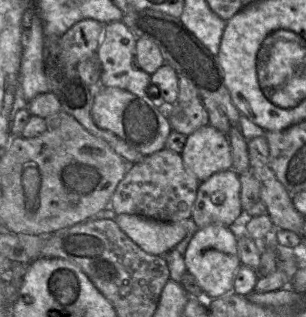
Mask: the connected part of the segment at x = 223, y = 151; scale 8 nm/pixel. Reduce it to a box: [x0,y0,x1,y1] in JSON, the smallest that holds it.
[180,124,232,182]

